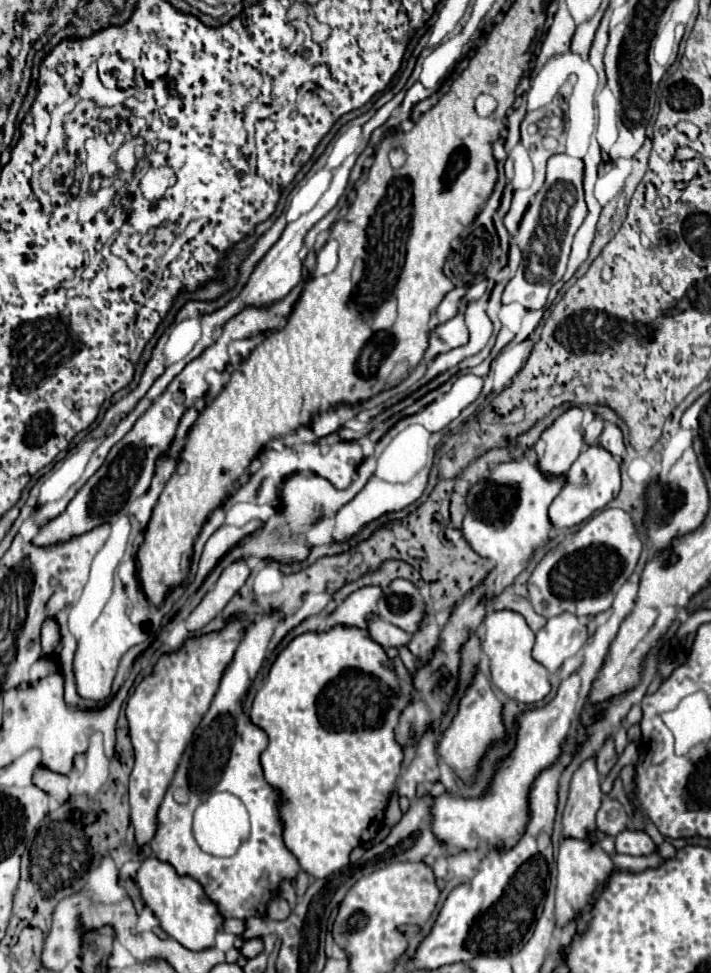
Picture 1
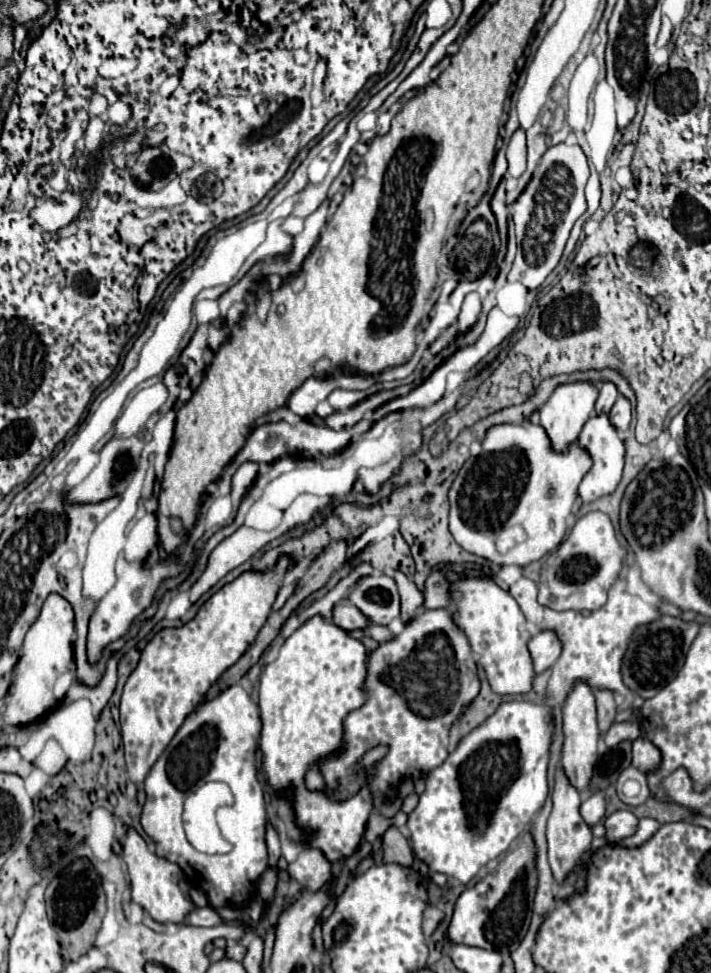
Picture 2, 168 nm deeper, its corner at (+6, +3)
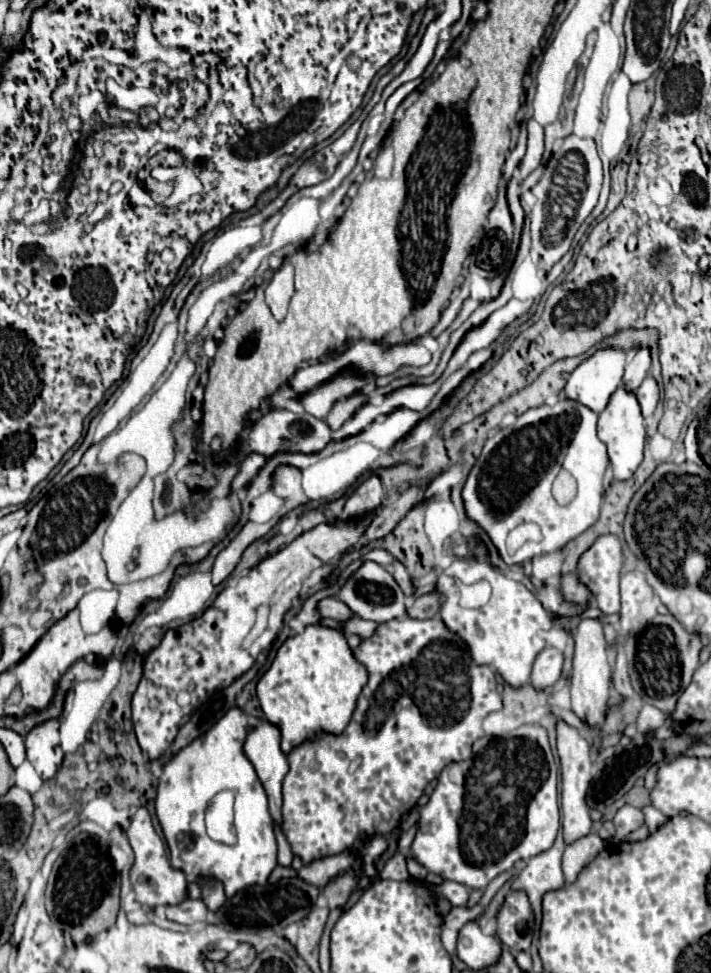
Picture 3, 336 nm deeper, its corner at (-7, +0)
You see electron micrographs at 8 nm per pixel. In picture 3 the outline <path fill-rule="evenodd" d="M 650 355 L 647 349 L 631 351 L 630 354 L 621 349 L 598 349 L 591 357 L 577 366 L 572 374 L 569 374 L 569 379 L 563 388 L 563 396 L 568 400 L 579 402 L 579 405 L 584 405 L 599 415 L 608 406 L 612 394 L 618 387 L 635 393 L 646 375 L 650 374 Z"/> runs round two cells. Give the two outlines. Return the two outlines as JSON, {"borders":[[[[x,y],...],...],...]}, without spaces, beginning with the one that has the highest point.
{"borders":[[[[598,349],[591,357],[582,362],[569,374],[569,379],[563,388],[563,396],[571,401],[579,402],[597,415],[608,406],[610,398],[622,385],[628,354],[621,349]]],[[[647,349],[631,351],[630,354],[628,354],[621,385],[627,392],[635,393],[636,389],[642,384],[644,378],[646,378],[646,375],[650,374],[650,355],[650,351]]]]}

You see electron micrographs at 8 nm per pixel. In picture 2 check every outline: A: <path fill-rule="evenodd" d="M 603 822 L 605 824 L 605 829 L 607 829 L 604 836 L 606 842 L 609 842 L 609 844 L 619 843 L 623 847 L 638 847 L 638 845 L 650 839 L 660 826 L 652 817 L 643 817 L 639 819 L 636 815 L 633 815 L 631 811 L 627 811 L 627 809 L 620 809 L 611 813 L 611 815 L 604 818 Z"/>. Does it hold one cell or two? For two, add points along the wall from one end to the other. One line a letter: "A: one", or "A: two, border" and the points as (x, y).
A: two, border (639, 819), (636, 829), (618, 842)

